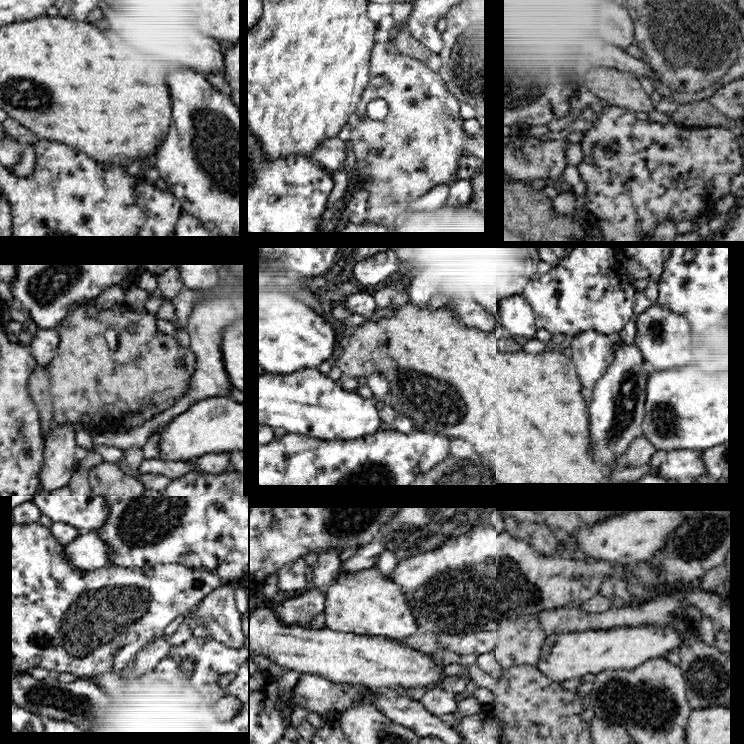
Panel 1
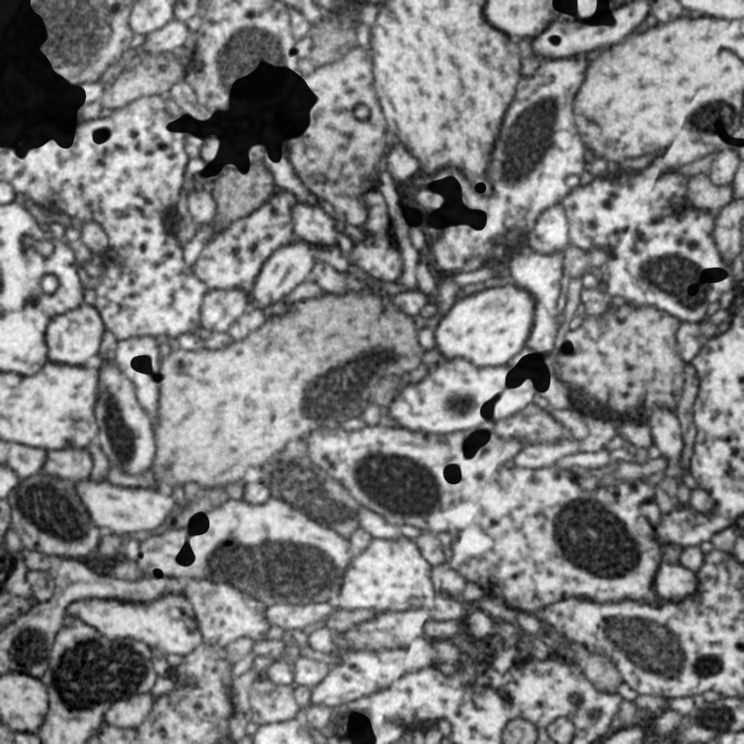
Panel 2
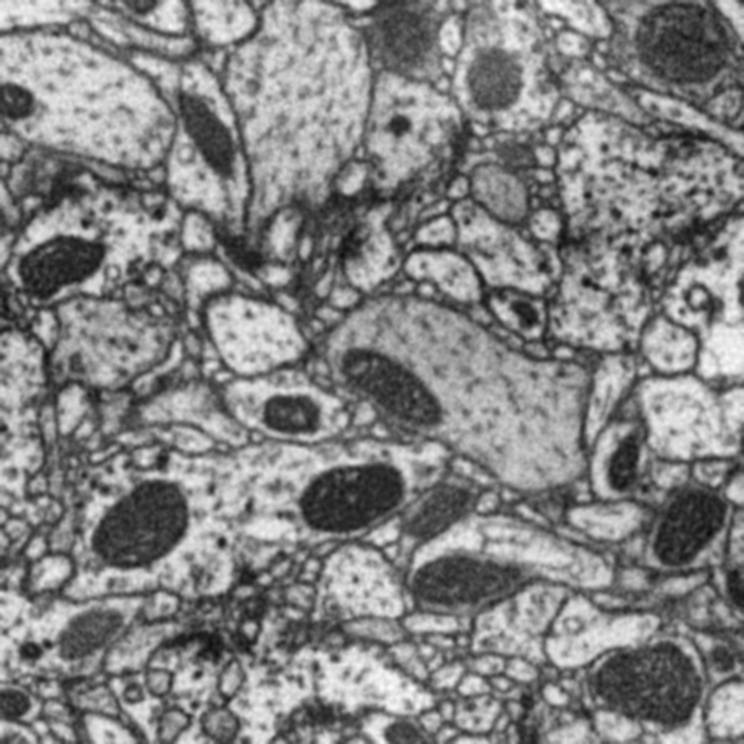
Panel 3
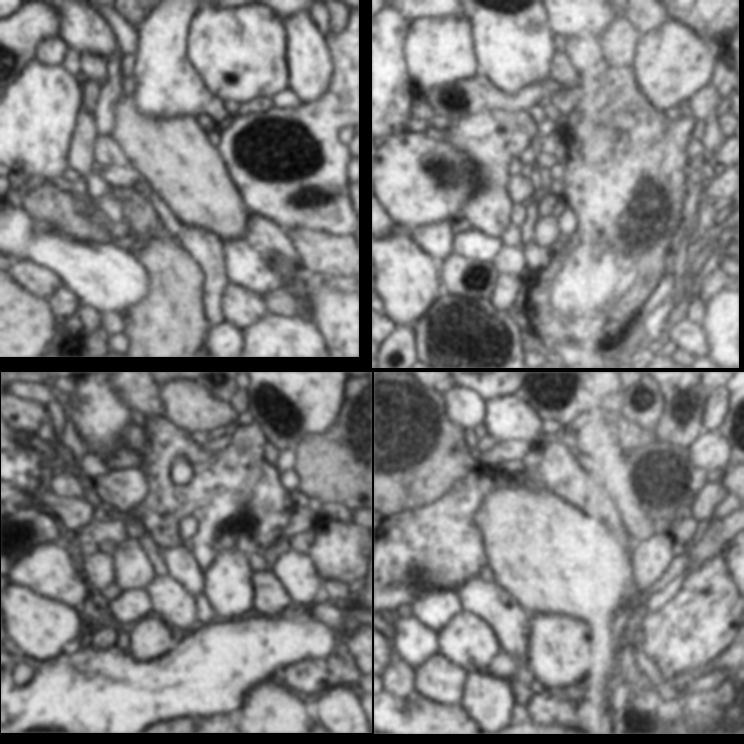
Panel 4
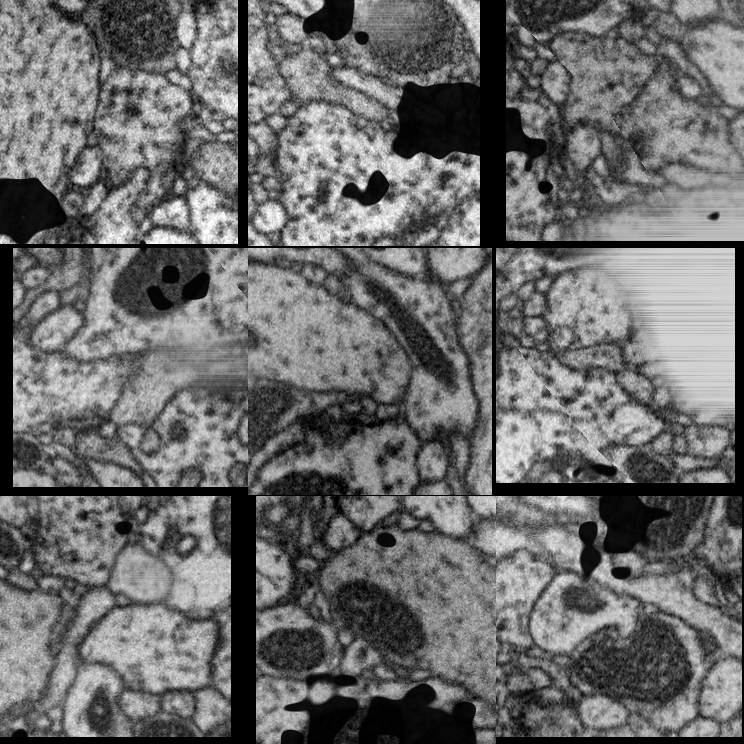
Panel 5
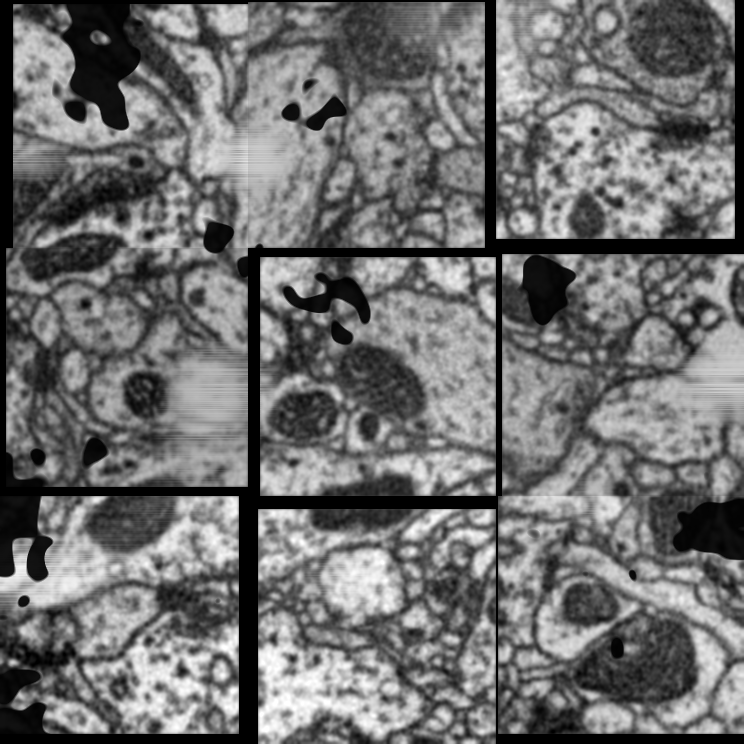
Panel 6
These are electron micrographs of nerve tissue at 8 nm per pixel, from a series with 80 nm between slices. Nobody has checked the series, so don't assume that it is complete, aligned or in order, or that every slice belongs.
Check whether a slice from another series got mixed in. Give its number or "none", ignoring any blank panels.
4

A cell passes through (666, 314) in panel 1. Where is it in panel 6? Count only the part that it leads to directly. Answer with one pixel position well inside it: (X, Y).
(654, 342)

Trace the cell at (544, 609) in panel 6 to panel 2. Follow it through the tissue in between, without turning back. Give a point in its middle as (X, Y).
(168, 623)

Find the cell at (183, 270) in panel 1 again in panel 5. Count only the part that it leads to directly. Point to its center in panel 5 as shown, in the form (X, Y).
(432, 460)

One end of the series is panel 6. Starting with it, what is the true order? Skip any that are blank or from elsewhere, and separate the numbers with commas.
6, 5, 3, 2, 1

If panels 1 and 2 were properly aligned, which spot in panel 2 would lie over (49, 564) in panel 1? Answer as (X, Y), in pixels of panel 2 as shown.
(700, 591)

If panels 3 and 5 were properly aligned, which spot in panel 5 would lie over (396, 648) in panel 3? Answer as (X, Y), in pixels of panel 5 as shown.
(628, 379)

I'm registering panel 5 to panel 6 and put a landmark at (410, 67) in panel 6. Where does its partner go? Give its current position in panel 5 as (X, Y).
(155, 53)

